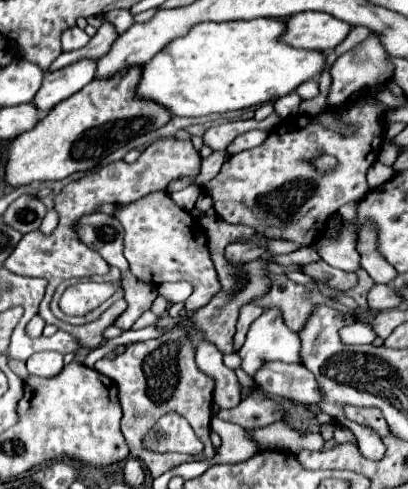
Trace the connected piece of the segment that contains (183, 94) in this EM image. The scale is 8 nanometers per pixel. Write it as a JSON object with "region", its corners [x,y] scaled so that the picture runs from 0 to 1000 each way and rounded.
{"region":[[[620,39],[620,43],[566,43],[566,47],[493,47],[473,55],[449,80],[429,80],[355,129],[336,194],[350,202],[380,202],[400,211],[419,235],[444,239],[493,239],[517,231],[551,231],[576,223],[600,223],[615,215],[640,215],[679,198],[718,190],[738,170],[782,157],[797,141],[797,108],[762,100],[728,100],[689,84],[703,51],[689,39]]]}

